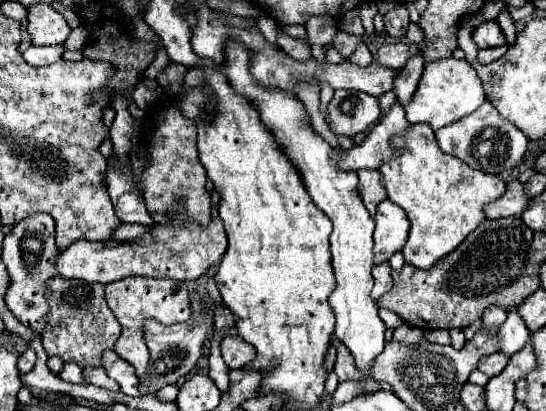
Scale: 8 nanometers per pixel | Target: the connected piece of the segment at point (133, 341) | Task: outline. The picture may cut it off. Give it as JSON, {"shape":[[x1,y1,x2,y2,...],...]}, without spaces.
{"shape":[[132,276,132,278,110,282,106,286,106,302,122,326,122,334,114,344,114,352,136,368,138,378,144,378,150,360,148,348,144,344,144,328,142,328,144,320,154,318,164,324,164,322,184,322,190,316,190,300,188,300,186,284,168,278,156,280,156,278]]}

